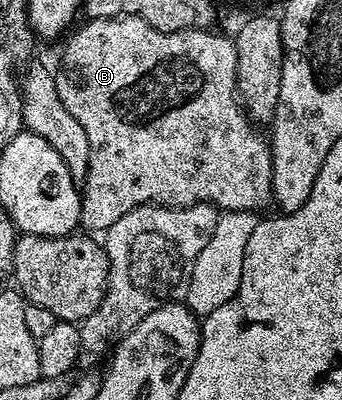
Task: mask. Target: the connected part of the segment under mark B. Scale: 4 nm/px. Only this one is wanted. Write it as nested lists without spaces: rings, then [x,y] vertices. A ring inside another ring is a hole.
[[[122,16],[119,18],[90,18],[84,23],[86,26],[82,30],[74,29],[72,31],[73,39],[65,46],[65,55],[61,58],[61,70],[56,71],[57,87],[59,88],[59,100],[63,100],[63,108],[67,108],[67,112],[71,112],[71,116],[75,116],[75,120],[79,120],[79,124],[83,124],[83,132],[87,132],[87,144],[91,144],[91,160],[87,176],[83,183],[83,193],[81,194],[81,220],[80,225],[86,231],[104,232],[111,228],[111,224],[115,224],[115,220],[119,220],[123,216],[127,216],[127,212],[131,212],[135,208],[146,204],[156,204],[159,206],[193,206],[197,202],[207,202],[211,206],[217,207],[218,211],[226,210],[252,210],[261,212],[265,205],[273,202],[273,148],[268,137],[265,138],[256,130],[258,127],[247,117],[246,111],[243,109],[242,99],[239,97],[237,88],[237,44],[227,36],[219,36],[213,34],[210,29],[194,28],[191,30],[160,30],[151,24],[147,24],[142,18],[134,18],[132,16]]]

